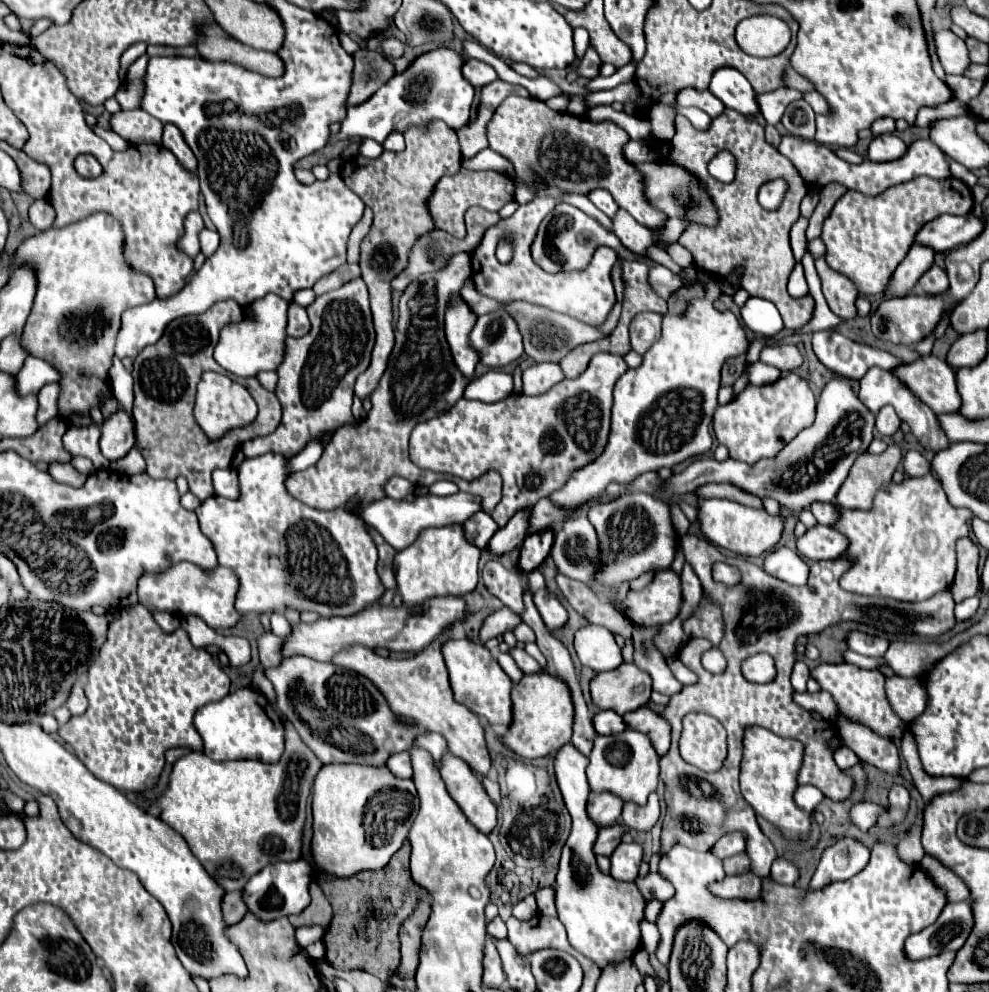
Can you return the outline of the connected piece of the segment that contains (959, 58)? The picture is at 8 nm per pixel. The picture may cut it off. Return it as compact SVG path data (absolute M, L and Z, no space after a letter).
M935 29L933 39L935 39L935 49L945 73L961 75L971 63L967 57L967 47L963 39L959 39L949 29Z

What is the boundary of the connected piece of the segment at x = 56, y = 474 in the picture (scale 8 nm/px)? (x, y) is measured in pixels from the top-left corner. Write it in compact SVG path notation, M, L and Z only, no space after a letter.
M51 463L49 475L57 483L65 483L65 485L71 485L71 487L81 487L87 481L87 475L79 473L71 463Z

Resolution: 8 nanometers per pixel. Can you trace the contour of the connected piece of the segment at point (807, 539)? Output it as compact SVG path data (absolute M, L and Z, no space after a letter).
M815 525L813 529L807 529L801 537L797 537L797 551L809 561L835 559L843 555L847 545L847 537L825 525Z

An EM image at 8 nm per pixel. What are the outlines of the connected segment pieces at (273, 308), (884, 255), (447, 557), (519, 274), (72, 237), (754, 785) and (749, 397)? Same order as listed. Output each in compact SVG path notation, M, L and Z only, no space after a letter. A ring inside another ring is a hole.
M266 295L251 303L251 319L229 325L221 331L219 343L215 347L215 361L229 373L237 377L255 377L259 371L275 371L283 357L283 341L287 337L287 307L285 299L279 295Z
M915 177L901 185L893 185L877 197L847 191L823 221L821 239L827 247L825 261L831 269L847 275L859 289L859 295L875 295L887 289L887 279L897 263L913 245L915 233L939 215L967 215L973 209L971 189L955 179L935 181Z
M461 525L423 531L413 545L395 555L395 579L403 603L419 607L433 597L463 597L471 593L479 581L479 557L481 551L465 541Z
M535 195L533 201L529 201L527 205L521 205L511 217L501 219L499 223L495 223L495 227L489 227L485 231L481 245L475 249L471 257L475 288L479 292L510 292L510 296L518 296L518 300L539 301L539 305L549 307L553 311L563 311L583 323L599 325L605 321L609 309L615 303L615 291L613 291L609 273L617 261L617 253L609 247L597 247L591 263L583 271L547 273L539 265L535 265L529 253L529 247L533 243L539 223L555 205L557 205L555 199ZM503 231L515 231L515 255L509 263L499 263L495 257L495 243L499 243L499 235L503 235Z
M95 213L63 229L47 229L25 239L15 251L11 269L15 265L29 265L37 277L35 305L21 347L61 373L59 417L89 417L91 409L101 409L105 399L113 397L107 383L121 315L129 307L155 299L153 281L123 261L123 231L107 213ZM91 311L99 311L103 319L89 319Z
M747 727L743 735L741 759L741 793L757 815L775 825L787 841L803 841L811 833L811 815L803 811L793 795L797 789L797 775L803 765L803 745L795 739L783 739L763 727Z
M787 373L771 385L747 385L745 391L731 403L717 407L713 417L713 429L719 443L729 449L731 459L757 463L763 457L775 455L783 449L801 429L809 427L815 421L815 395L809 389L807 379Z

